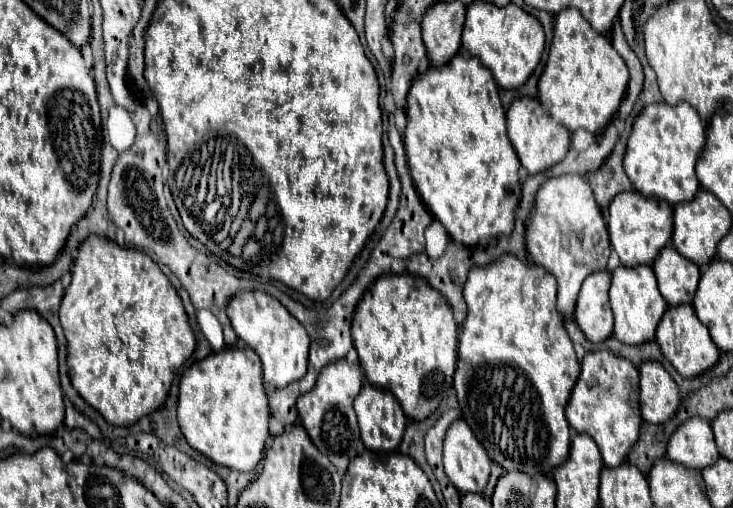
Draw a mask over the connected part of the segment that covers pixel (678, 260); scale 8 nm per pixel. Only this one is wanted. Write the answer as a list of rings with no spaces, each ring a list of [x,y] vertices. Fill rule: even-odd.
[[[667,244],[659,252],[653,270],[657,274],[659,290],[671,306],[693,304],[695,290],[701,276],[697,264],[683,258],[681,254],[677,254],[677,250],[673,250],[671,244]]]

